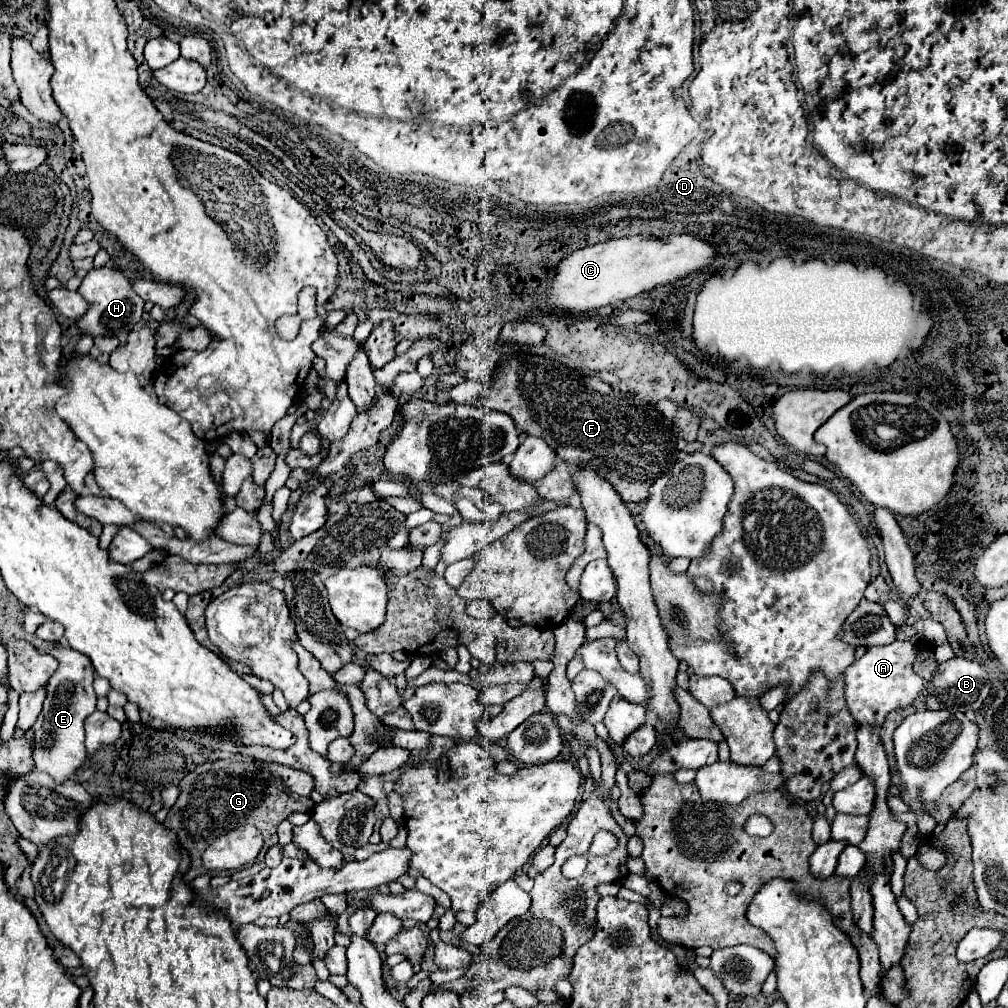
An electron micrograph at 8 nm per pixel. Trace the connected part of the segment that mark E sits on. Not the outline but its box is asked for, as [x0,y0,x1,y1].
[32,646,96,784]

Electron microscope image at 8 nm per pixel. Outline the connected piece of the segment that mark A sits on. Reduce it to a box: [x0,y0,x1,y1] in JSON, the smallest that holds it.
[844,640,924,728]

